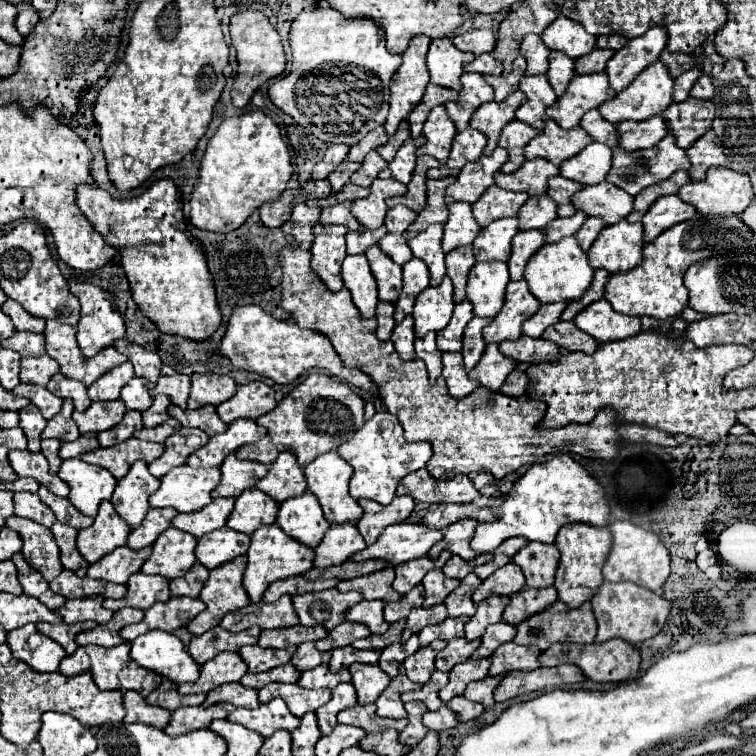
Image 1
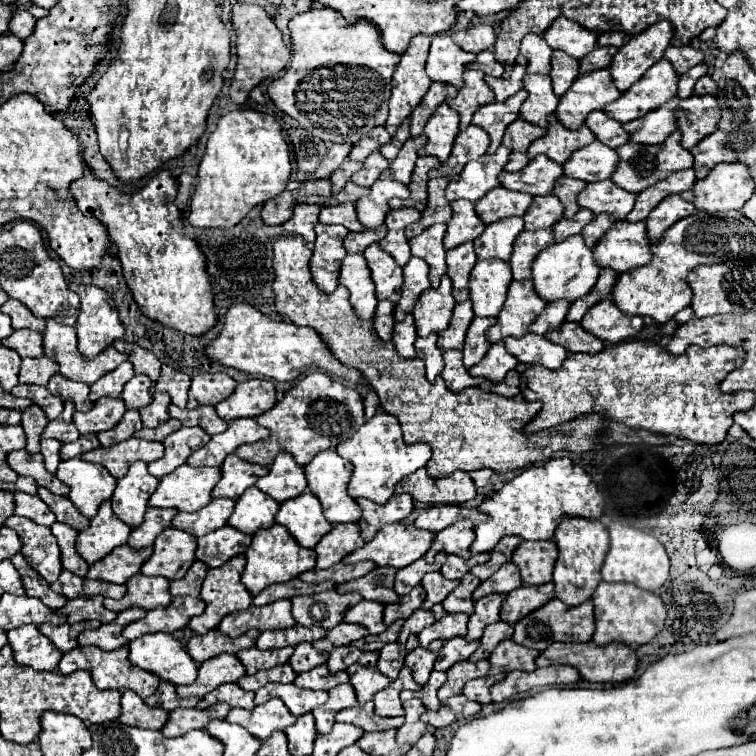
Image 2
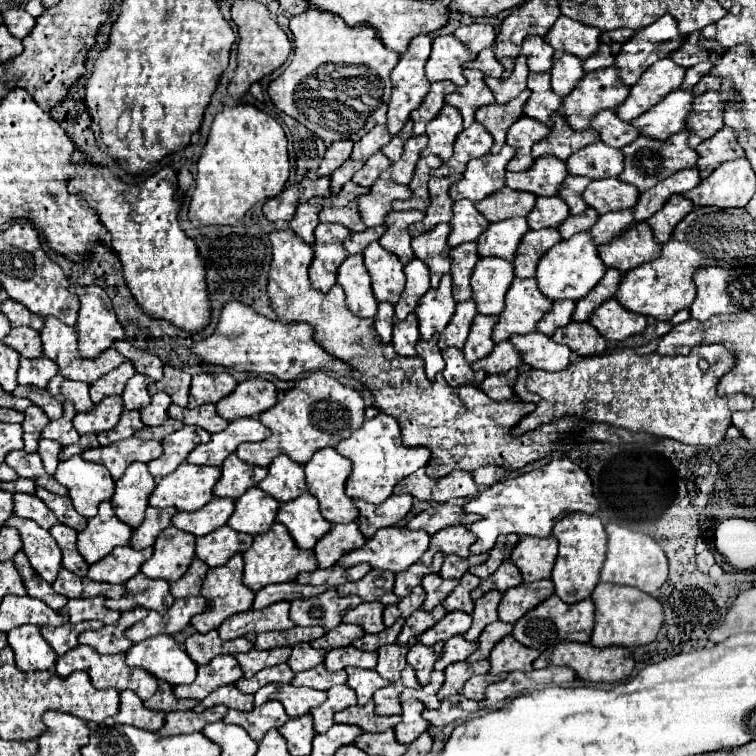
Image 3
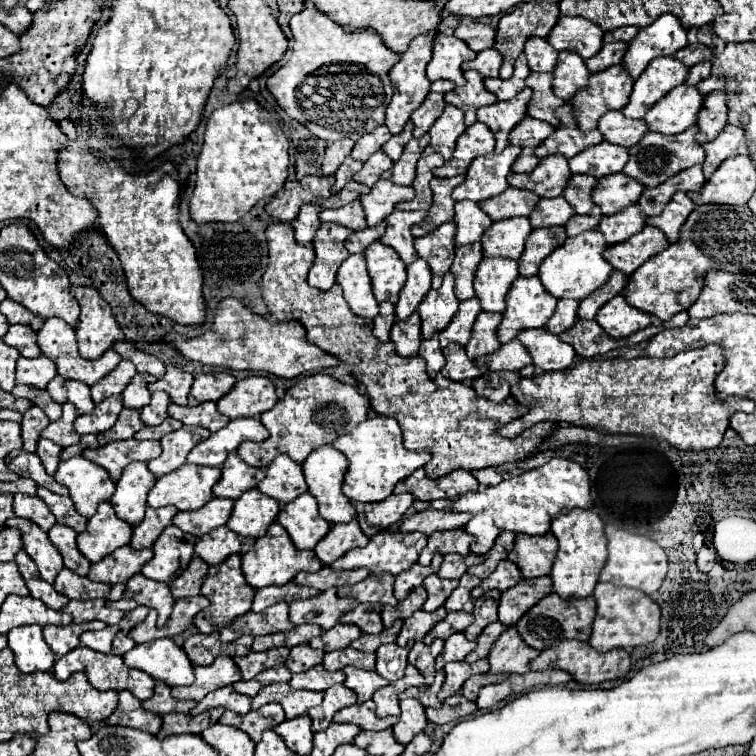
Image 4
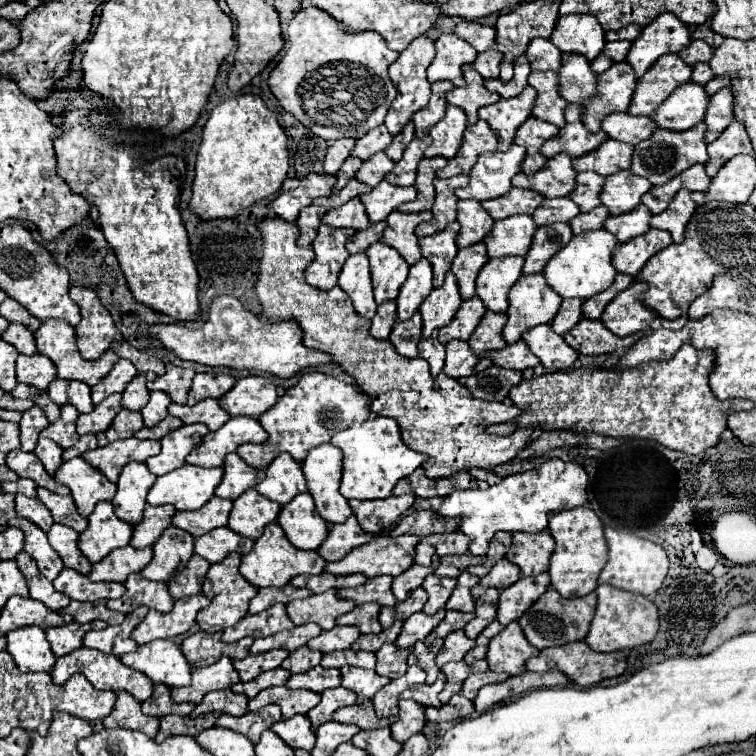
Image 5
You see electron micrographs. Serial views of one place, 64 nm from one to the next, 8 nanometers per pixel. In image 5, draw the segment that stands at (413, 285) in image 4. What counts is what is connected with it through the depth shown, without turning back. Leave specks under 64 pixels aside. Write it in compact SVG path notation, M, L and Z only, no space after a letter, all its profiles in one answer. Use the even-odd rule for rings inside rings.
M420 258L414 266L410 266L408 280L400 288L398 304L398 318L408 320L424 302L424 298L432 292L432 268L426 258Z

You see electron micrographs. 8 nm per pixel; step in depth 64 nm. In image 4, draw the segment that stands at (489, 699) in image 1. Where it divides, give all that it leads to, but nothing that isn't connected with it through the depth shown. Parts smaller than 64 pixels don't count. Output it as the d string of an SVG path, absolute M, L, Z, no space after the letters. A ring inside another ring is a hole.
M476 674L476 676L470 676L464 686L462 686L462 694L468 698L468 700L476 700L478 698L478 692L482 686L486 684L494 684L494 682L502 682L506 678L506 674Z

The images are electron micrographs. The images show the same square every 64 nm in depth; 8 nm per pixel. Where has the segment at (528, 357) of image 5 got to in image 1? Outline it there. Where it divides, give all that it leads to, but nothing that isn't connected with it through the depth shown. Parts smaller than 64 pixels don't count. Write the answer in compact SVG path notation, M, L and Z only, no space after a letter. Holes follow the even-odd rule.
M488 344L480 362L468 372L468 378L480 382L492 392L498 392L506 376L516 368L516 364L518 364L516 360L508 360L500 354L498 344Z

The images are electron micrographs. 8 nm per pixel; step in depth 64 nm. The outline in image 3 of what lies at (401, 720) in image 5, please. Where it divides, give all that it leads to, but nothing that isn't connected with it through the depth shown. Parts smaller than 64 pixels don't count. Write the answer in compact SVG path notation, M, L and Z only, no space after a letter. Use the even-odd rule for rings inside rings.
M408 700L402 704L402 708L402 722L394 728L396 740L400 744L412 744L428 728L428 722L422 718L424 704L420 704L420 700Z

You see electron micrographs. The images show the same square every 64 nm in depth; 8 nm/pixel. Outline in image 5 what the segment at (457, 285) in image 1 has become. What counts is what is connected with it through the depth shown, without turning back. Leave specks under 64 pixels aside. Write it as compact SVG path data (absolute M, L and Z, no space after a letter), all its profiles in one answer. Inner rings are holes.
M478 242L478 244L458 250L458 254L452 262L452 272L456 274L462 300L468 300L474 296L476 276L478 276L480 268L486 264L486 260L488 260L488 254L486 254L484 242Z

